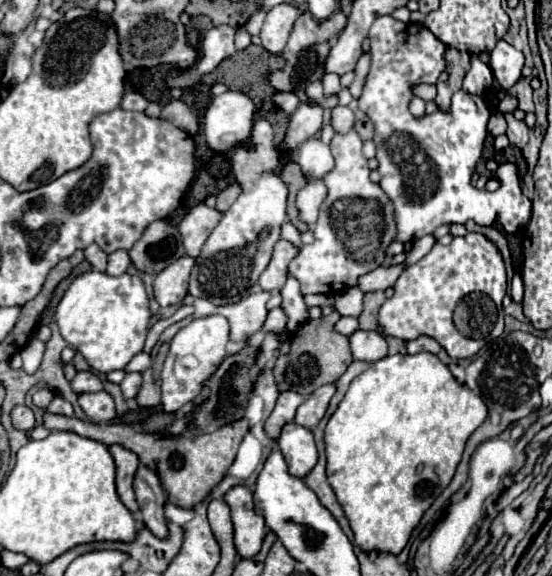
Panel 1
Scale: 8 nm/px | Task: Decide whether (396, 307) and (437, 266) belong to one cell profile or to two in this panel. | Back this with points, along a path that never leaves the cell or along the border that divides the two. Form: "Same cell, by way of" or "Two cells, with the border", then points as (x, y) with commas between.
Same cell, by way of (414, 286)

